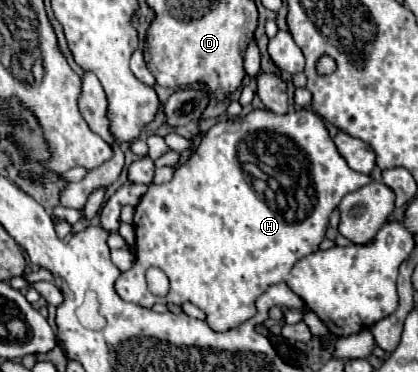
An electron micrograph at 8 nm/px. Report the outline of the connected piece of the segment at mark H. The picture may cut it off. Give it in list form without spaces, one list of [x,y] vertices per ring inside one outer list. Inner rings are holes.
[[[253,110],[245,116],[239,116],[239,118],[233,118],[233,120],[225,120],[225,122],[219,122],[215,124],[201,140],[199,148],[195,150],[195,154],[177,168],[175,176],[165,182],[165,184],[149,184],[147,192],[141,196],[139,204],[135,206],[135,218],[133,218],[133,228],[135,228],[135,264],[131,266],[131,270],[123,272],[117,282],[115,282],[115,292],[125,300],[125,302],[133,302],[133,304],[139,304],[139,306],[145,306],[145,308],[151,308],[155,302],[161,302],[161,304],[175,304],[175,306],[181,306],[183,302],[191,302],[195,304],[197,308],[201,308],[205,314],[207,314],[207,324],[211,326],[211,330],[215,332],[227,332],[231,328],[237,328],[239,324],[247,322],[249,318],[255,316],[255,300],[271,286],[271,284],[279,284],[279,282],[285,282],[291,268],[305,256],[313,254],[319,250],[319,244],[323,242],[325,238],[325,232],[327,232],[327,226],[329,226],[329,214],[333,212],[333,208],[339,206],[341,198],[349,192],[355,192],[359,190],[363,184],[369,184],[371,178],[367,174],[359,174],[355,170],[351,170],[347,166],[347,162],[343,160],[343,156],[337,152],[323,120],[311,112],[311,110],[299,110],[299,112],[289,112],[289,114],[273,114],[269,110]],[[151,266],[157,266],[161,268],[169,282],[171,282],[171,288],[169,288],[169,294],[165,298],[159,298],[159,296],[153,296],[147,288],[147,282],[145,282],[145,272],[147,268]]]

